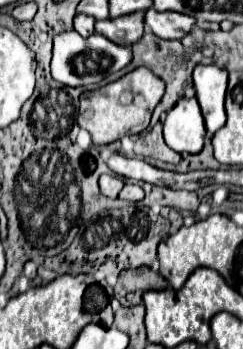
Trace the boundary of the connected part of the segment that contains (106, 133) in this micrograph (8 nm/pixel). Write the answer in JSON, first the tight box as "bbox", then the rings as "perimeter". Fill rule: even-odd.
{"bbox":[76,68,164,144],"perimeter":[[[136,68],[116,82],[110,82],[92,92],[82,92],[76,122],[80,128],[90,132],[94,144],[110,144],[120,140],[122,136],[144,132],[162,96],[164,96],[164,82],[160,82],[160,78],[156,78],[156,74],[152,74],[150,70]]]}

